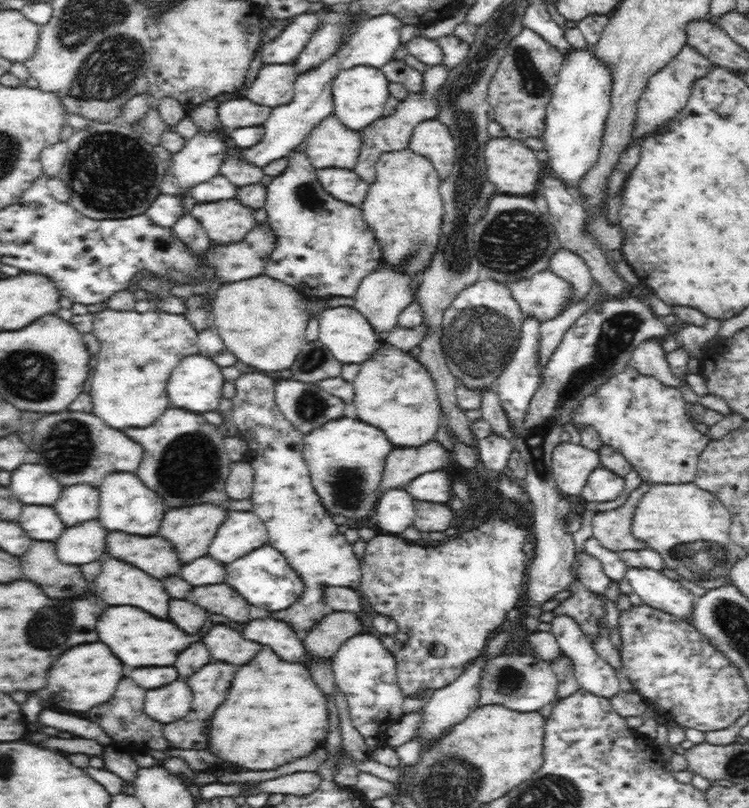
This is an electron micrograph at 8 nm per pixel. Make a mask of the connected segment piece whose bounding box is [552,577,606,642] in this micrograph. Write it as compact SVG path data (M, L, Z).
M575 577L569 584L571 595L552 611L552 616L568 615L589 636L590 640L599 633L599 618L605 614L606 599L600 599Z

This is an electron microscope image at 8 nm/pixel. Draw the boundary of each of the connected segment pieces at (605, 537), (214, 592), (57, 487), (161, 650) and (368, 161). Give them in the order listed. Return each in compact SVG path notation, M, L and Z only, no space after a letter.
M643 480L636 489L627 495L622 506L610 511L597 512L592 517L592 536L604 548L616 553L648 548L642 540L634 538L631 524L635 508L653 485L651 481Z
M212 584L212 586L202 586L194 588L190 592L190 602L210 610L212 614L222 614L234 622L248 622L250 620L250 604L234 592L228 584Z
M24 464L12 472L10 490L24 504L54 506L54 502L60 498L62 484L50 476L46 466Z
M108 608L96 624L96 632L100 636L100 642L108 644L112 652L128 666L142 668L142 666L168 666L174 664L178 654L200 640L201 635L184 634L176 628L176 624L168 620L158 620L150 616L148 612L142 612L140 608Z
M444 64L433 67L426 65L426 70L421 72L423 89L419 93L406 95L396 105L394 114L391 114L389 117L382 116L380 119L376 119L370 126L361 131L362 146L360 146L358 160L353 171L362 178L363 182L366 182L369 186L376 182L376 164L380 156L386 151L404 150L409 146L409 140L416 125L438 116L439 108L436 94L438 94L438 90L442 88L443 84L446 84L448 72L448 67Z

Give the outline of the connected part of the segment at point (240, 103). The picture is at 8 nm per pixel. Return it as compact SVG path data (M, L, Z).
M244 97L221 102L218 106L219 122L226 130L264 125L272 109L256 104Z

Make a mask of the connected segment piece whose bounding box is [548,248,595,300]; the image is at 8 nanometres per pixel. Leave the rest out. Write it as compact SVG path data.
M560 248L560 250L558 252L554 253L554 256L550 257L548 270L552 271L552 273L554 273L555 275L558 275L558 278L562 278L563 282L566 282L568 284L568 286L570 286L570 299L571 299L571 288L574 288L574 300L582 300L582 298L584 298L584 296L586 296L586 294L588 294L588 290L590 290L590 288L592 288L592 284L595 282L595 280L593 279L593 276L592 276L591 270L589 269L589 265L585 263L585 260L581 257L581 255L576 252L570 252L570 250L568 250L568 249Z

